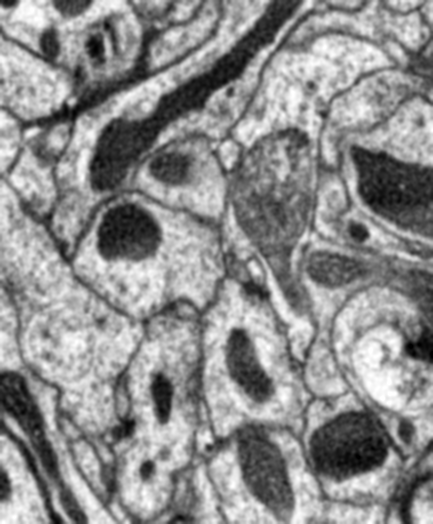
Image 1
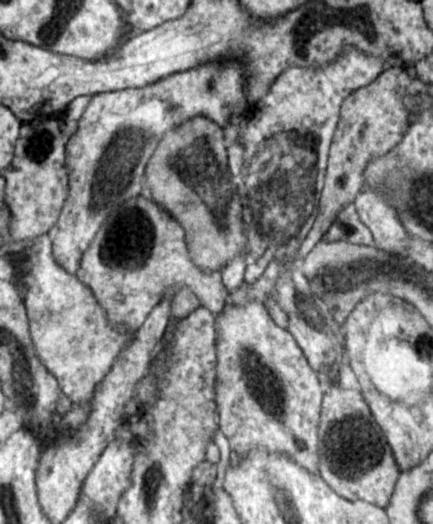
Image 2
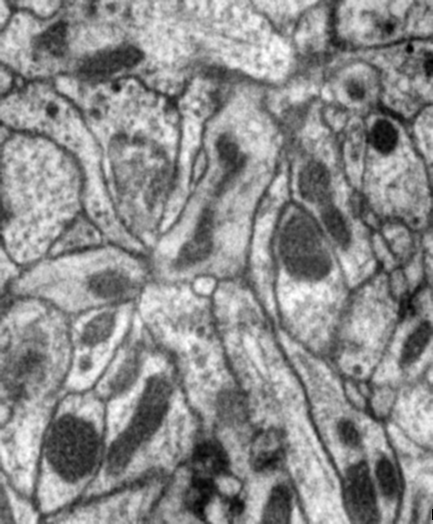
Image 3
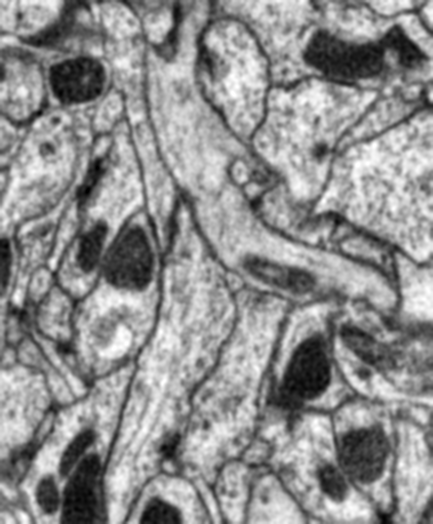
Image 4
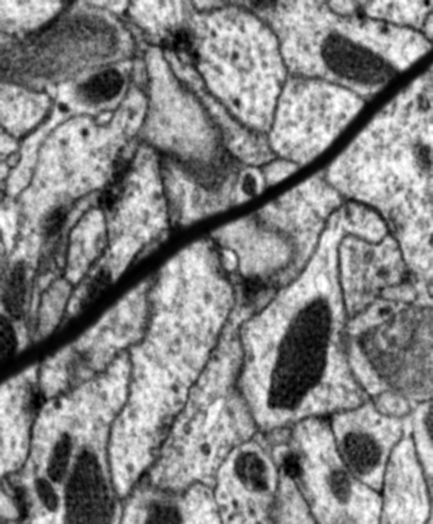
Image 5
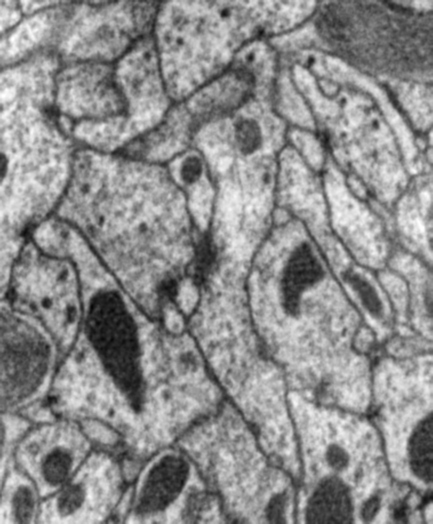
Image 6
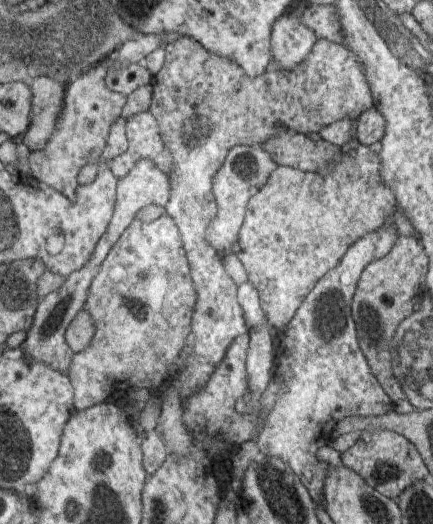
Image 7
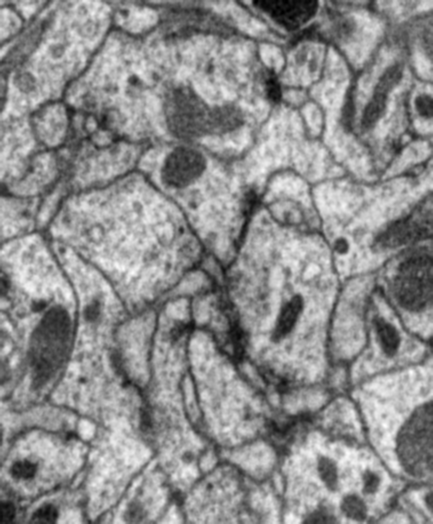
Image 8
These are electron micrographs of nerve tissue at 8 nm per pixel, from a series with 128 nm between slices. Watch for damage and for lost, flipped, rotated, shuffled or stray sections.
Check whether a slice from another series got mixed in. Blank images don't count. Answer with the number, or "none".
none

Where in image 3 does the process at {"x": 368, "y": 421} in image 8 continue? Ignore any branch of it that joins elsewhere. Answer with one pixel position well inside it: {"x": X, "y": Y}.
{"x": 432, "y": 417}

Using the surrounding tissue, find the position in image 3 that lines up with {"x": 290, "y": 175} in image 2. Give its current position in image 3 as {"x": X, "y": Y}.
{"x": 142, "y": 175}

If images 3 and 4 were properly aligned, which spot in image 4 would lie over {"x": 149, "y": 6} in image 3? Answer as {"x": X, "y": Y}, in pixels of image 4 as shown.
{"x": 283, "y": 6}

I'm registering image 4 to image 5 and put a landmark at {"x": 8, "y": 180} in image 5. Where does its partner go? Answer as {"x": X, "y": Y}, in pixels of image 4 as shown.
{"x": 1, "y": 171}

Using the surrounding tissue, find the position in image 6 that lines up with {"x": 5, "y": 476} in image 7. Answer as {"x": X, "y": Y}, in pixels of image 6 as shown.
{"x": 427, "y": 476}

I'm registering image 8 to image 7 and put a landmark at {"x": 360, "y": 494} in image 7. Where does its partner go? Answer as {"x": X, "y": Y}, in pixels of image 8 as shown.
{"x": 72, "y": 494}

